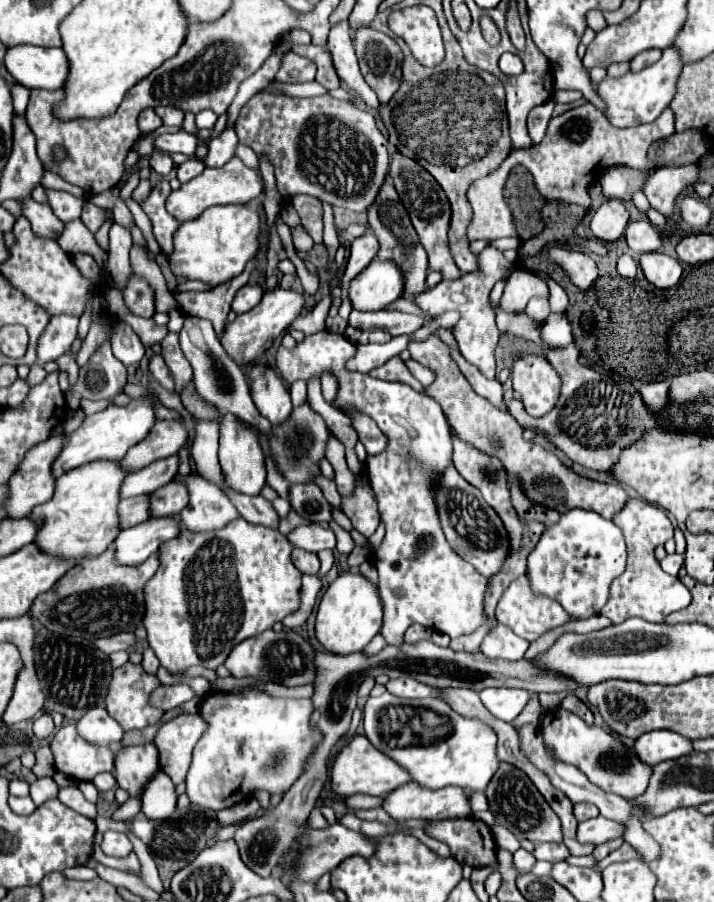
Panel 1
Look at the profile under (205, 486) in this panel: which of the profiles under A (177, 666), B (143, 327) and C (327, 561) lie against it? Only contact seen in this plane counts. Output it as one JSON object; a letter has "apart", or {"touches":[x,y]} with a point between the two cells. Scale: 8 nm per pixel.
{"A":{"touches":[209,531]},"B":"apart","C":"apart"}

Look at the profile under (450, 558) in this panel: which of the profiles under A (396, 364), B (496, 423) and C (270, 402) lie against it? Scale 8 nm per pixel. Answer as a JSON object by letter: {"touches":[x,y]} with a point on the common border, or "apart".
{"A":{"touches":[397,382]},"B":{"touches":[441,409]},"C":{"touches":[281,378]}}

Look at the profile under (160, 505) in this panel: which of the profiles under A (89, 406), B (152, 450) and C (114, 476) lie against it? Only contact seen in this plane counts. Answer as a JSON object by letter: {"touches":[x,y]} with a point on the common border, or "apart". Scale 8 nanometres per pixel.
{"A":"apart","B":"apart","C":"apart"}

